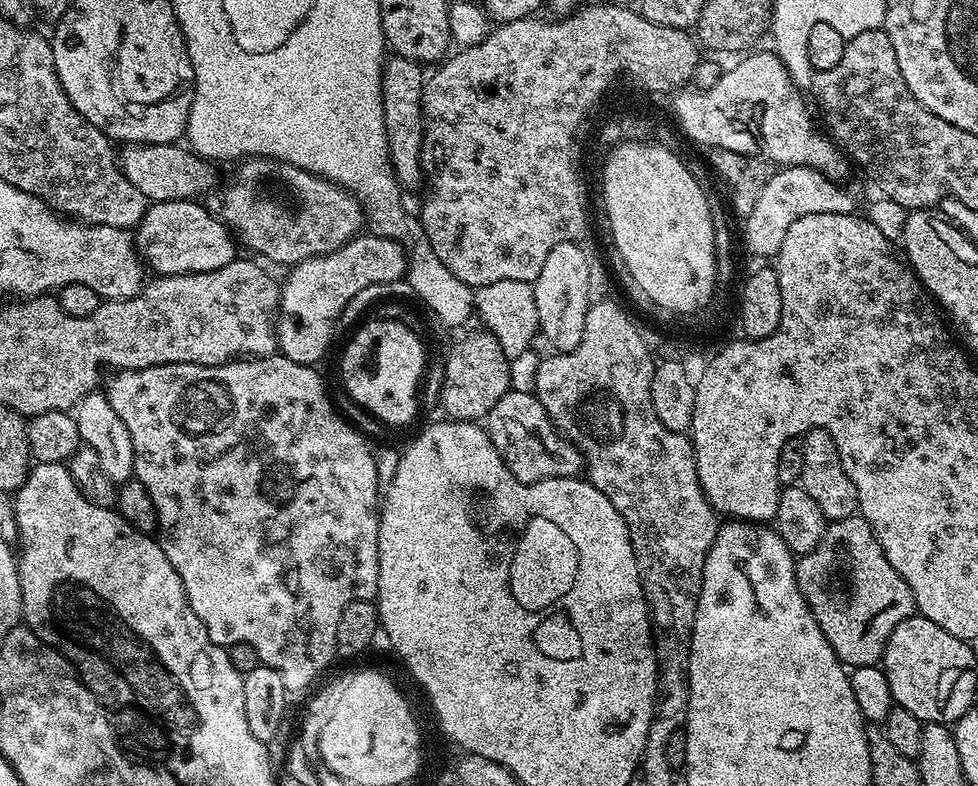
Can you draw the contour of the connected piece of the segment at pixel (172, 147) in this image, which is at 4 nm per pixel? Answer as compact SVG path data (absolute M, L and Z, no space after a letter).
M179 143L125 144L119 149L118 163L122 174L126 174L126 178L130 178L130 182L134 182L134 186L138 186L144 199L149 202L196 200L207 197L217 187L217 165L213 161L196 155L191 148L181 146Z

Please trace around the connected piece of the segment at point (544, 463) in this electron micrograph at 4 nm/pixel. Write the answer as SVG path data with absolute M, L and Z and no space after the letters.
M510 390L502 398L498 398L486 417L486 431L510 474L523 484L549 480L552 476L581 475L584 458L580 455L579 448L552 425L552 419L546 414L542 402L538 402L532 392Z

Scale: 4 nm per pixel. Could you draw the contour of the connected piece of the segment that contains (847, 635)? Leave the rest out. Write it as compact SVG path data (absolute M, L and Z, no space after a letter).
M857 514L831 521L822 542L796 561L796 581L840 663L849 669L879 665L894 626L916 612L910 586L886 562L886 554L872 527Z

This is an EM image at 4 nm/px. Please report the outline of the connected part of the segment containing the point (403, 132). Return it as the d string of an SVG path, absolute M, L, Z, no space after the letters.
M392 54L385 59L382 70L382 114L386 122L388 155L392 162L392 173L401 189L416 188L422 184L420 147L424 141L424 111L422 92L426 79L425 69L413 60Z

